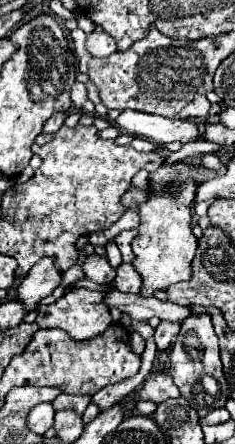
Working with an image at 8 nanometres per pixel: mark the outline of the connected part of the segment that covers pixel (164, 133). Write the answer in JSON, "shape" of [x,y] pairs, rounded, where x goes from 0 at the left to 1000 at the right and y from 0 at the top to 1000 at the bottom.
{"shape":[[[545,245],[545,259],[519,255],[502,277],[536,282],[545,264],[545,300],[570,309],[613,309],[664,327],[698,327],[723,318],[766,318],[766,322],[809,322],[851,309],[843,286],[800,273],[766,268],[706,268],[681,259],[630,259],[596,250]]]}

